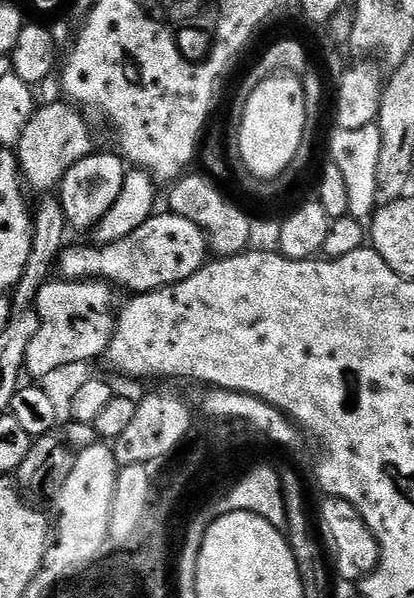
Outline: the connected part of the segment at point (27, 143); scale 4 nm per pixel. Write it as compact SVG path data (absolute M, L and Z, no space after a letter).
M62 101L51 102L48 106L40 105L29 124L25 124L25 132L21 132L17 147L19 173L30 189L32 186L35 190L47 190L43 192L54 191L63 181L65 172L69 172L69 168L73 168L77 160L89 156L96 149L84 111L76 108L70 101Z

